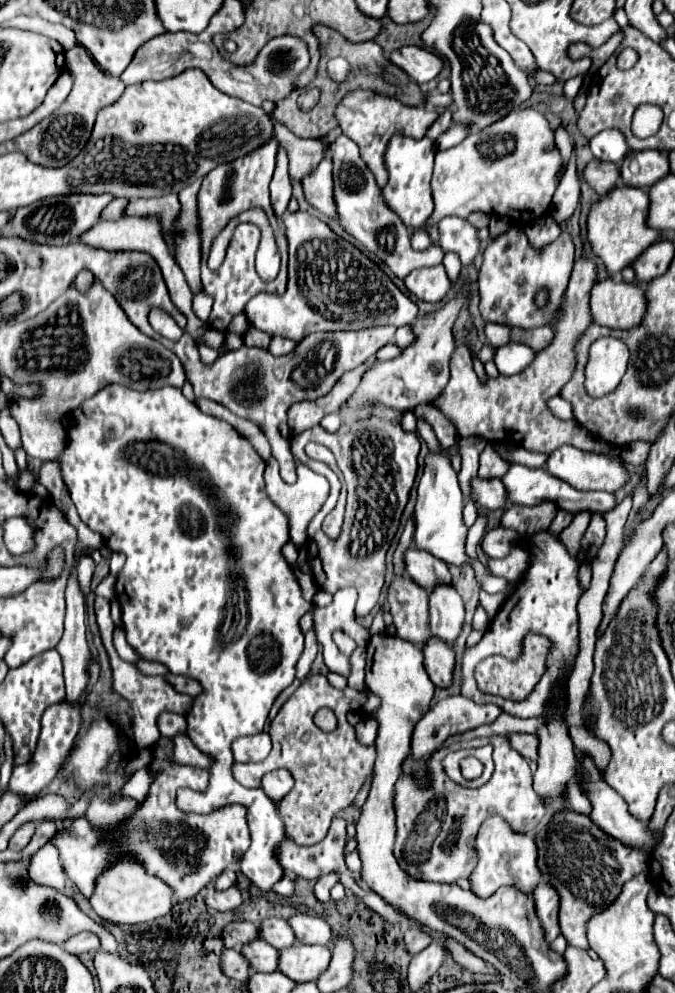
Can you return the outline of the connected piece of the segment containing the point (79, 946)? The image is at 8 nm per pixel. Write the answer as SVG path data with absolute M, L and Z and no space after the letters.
M78 933L64 943L64 949L74 955L80 955L84 951L96 951L98 947L100 947L100 939L94 933Z

